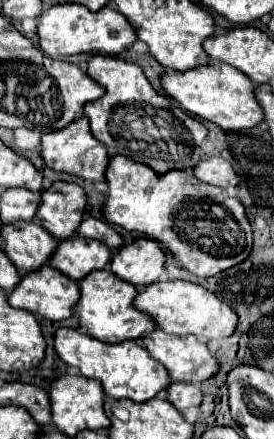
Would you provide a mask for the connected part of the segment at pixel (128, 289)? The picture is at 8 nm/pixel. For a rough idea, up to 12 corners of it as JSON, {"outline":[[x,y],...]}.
{"outline":[[100,269],[80,283],[80,327],[106,343],[154,329],[136,287]]}

